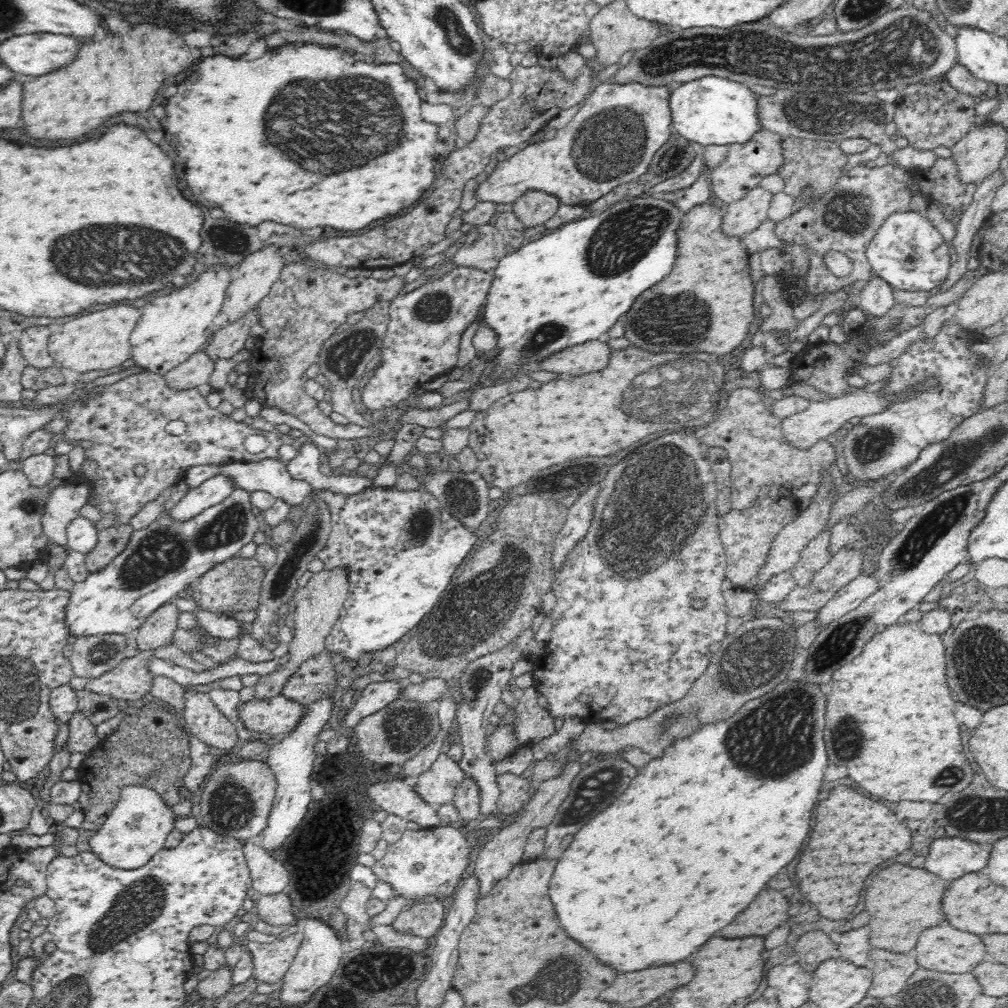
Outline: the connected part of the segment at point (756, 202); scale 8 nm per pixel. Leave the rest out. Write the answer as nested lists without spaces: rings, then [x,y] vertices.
[[[758,185],[744,198],[728,203],[723,214],[722,232],[728,236],[740,237],[756,230],[766,221],[773,194]]]

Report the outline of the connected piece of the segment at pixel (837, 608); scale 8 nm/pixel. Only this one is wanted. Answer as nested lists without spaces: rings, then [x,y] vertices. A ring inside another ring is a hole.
[[[872,574],[860,575],[838,590],[834,597],[817,612],[815,620],[824,629],[832,621],[838,620],[862,604],[873,592],[876,592],[876,588]]]

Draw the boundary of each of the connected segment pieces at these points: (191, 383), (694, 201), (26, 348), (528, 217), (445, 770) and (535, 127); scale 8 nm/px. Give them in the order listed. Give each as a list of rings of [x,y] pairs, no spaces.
[[[202,349],[169,370],[164,379],[174,390],[191,389],[208,383],[214,367],[215,362]]]
[[[704,164],[704,170],[699,174],[697,181],[689,187],[664,194],[658,192],[655,195],[662,199],[668,198],[683,213],[688,212],[698,204],[708,203],[710,196],[712,196],[710,186],[708,186],[708,170],[708,166]]]
[[[32,326],[24,330],[19,337],[20,353],[26,359],[28,365],[45,369],[56,366],[48,350],[48,340],[52,329],[42,326]]]
[[[530,190],[513,202],[513,212],[527,230],[544,225],[560,206],[556,196]]]
[[[440,753],[434,764],[418,776],[415,791],[428,804],[438,807],[452,802],[456,788],[466,776],[459,762]]]
[[[528,62],[528,66],[525,66],[525,63],[515,66],[508,78],[511,82],[510,94],[489,106],[490,112],[482,118],[480,132],[476,134],[476,138],[448,154],[441,170],[442,182],[432,190],[431,194],[428,194],[424,200],[421,199],[406,215],[375,226],[363,234],[320,237],[320,240],[305,244],[302,254],[306,256],[306,261],[318,262],[321,266],[328,265],[332,268],[373,269],[393,268],[420,257],[433,244],[446,238],[446,226],[450,222],[452,213],[460,208],[464,184],[484,172],[485,166],[494,161],[492,154],[498,148],[516,150],[520,142],[526,142],[533,134],[541,132],[562,110],[568,110],[588,98],[593,90],[592,78],[596,73],[592,71],[591,63],[579,62],[577,68],[578,76],[570,81],[564,77],[558,67],[544,69],[534,62]]]

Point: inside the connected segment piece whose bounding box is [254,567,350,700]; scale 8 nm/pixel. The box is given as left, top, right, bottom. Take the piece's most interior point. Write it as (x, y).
(319, 603)

